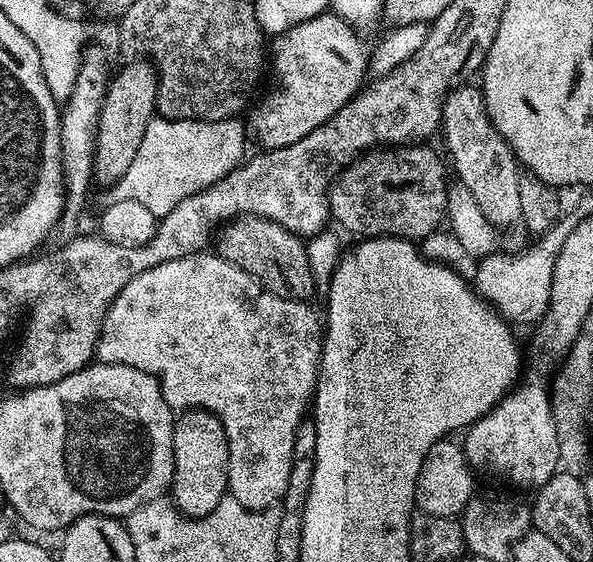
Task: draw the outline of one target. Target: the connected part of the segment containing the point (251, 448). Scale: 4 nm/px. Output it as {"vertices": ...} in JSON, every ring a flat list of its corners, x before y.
{"vertices":[[211,251,196,252,192,256,174,258,170,262,162,262,152,269,134,277,117,296,112,299,108,313,104,316,104,324,100,327,100,336,96,339,95,359,102,364,125,364,138,370,148,372,160,382,164,400,173,410,200,410,211,412,222,422,228,439,228,492,231,499,238,501,243,508,268,510,275,502,283,501,284,493,292,484,292,466,297,459,296,434,301,431,300,418,304,411,309,411,316,391,316,377,320,374,320,346,322,343,322,320,315,316,305,301,290,297,279,297,265,288,246,270,234,266,230,261,222,259]]}

